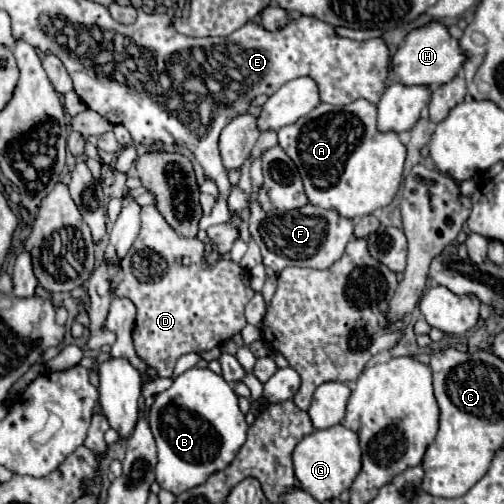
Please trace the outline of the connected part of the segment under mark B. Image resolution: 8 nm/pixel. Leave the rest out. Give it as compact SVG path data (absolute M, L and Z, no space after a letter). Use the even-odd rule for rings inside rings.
M189 368L173 380L169 390L157 394L149 410L149 424L159 456L157 484L175 496L227 468L247 438L247 422L237 406L237 394L223 376L209 368Z

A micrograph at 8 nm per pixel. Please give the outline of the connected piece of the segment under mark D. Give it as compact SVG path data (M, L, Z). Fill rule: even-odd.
M155 206L141 208L141 232L131 252L121 260L123 280L115 296L127 296L135 304L135 352L153 366L161 378L173 376L175 362L183 354L207 352L221 346L247 324L243 310L253 298L247 272L225 258L211 266L203 252L203 242L179 236Z

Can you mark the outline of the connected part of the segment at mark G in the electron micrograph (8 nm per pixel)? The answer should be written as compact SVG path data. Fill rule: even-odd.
M335 424L325 430L315 430L295 446L293 466L301 488L307 494L311 494L317 502L337 498L343 490L351 488L351 482L361 470L359 436L343 424Z

